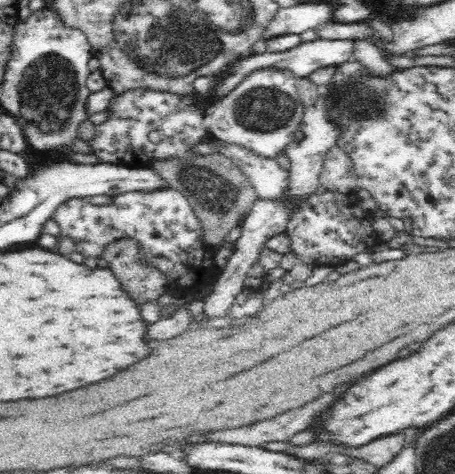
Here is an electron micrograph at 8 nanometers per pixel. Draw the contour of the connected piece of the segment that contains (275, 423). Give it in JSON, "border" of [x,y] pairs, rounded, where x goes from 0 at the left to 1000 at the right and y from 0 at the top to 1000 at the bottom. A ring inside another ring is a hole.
{"border":[[[767,806],[767,810],[754,810],[754,814],[745,814],[745,819],[736,819],[727,831],[714,831],[714,835],[705,835],[705,840],[697,840],[697,844],[688,844],[688,848],[679,848],[675,857],[666,857],[666,861],[644,861],[644,865],[635,865],[635,869],[626,869],[626,873],[613,873],[613,878],[604,878],[604,882],[596,882],[596,886],[578,886],[578,890],[565,890],[565,895],[556,895],[556,899],[538,899],[538,903],[508,903],[508,907],[481,907],[481,911],[464,911],[464,916],[455,916],[455,924],[459,924],[459,932],[490,932],[490,937],[534,937],[534,941],[578,941],[578,937],[587,937],[587,932],[613,932],[613,928],[640,928],[653,911],[662,911],[662,907],[675,907],[679,899],[684,899],[684,890],[705,873],[705,869],[714,869],[714,865],[723,865],[727,861],[727,852],[771,814],[776,806]]]}

